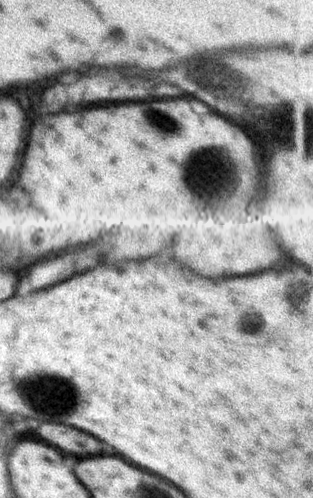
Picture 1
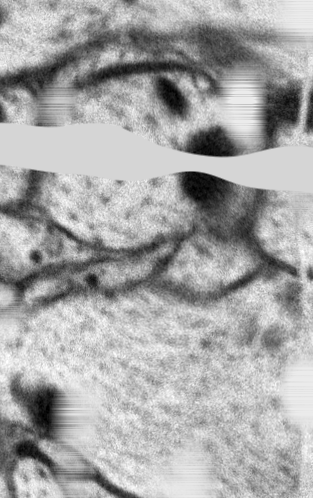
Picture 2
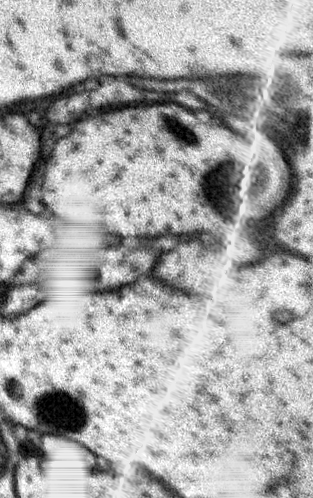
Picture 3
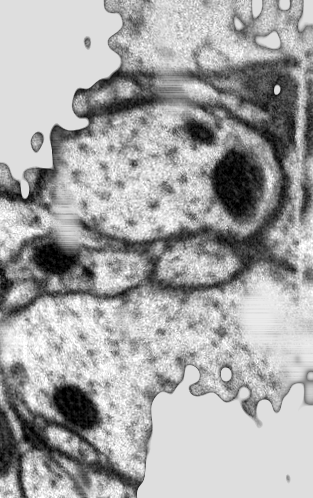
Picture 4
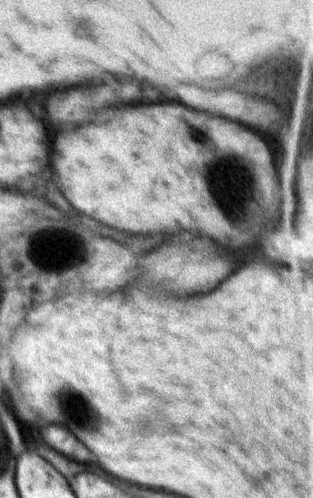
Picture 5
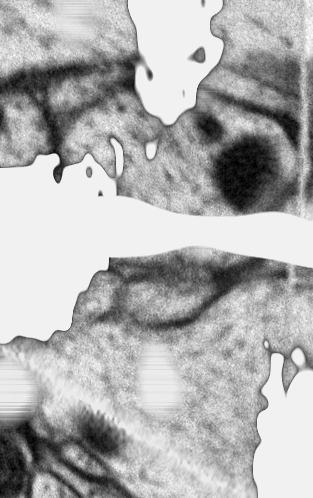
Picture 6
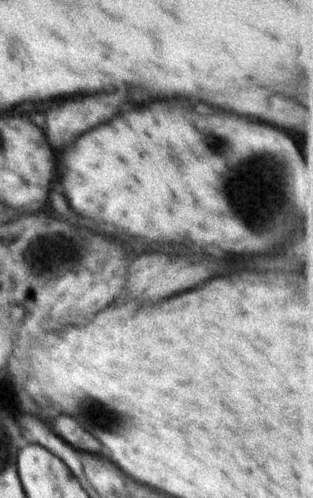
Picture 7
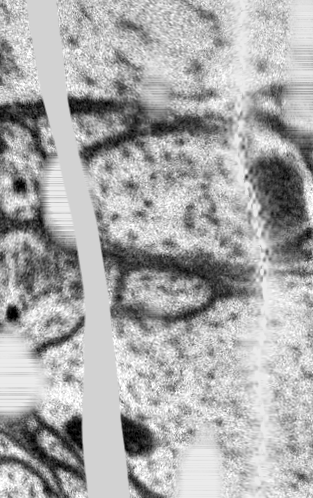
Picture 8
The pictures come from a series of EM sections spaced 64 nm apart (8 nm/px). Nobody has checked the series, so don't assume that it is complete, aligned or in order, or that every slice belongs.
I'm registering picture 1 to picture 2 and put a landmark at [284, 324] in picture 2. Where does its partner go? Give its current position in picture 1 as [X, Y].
[292, 323]

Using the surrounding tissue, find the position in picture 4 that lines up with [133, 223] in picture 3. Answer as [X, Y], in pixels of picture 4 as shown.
[132, 229]

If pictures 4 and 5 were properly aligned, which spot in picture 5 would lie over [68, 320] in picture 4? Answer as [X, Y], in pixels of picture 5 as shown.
[65, 316]

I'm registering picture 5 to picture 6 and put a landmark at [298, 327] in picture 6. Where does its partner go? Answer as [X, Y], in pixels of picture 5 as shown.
[310, 325]

